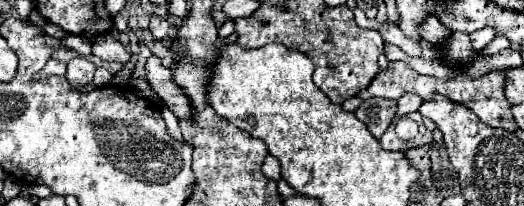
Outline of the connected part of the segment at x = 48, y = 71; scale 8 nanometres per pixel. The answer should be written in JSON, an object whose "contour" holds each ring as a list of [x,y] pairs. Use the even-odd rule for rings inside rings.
{"contour":[[[50,58],[48,64],[42,68],[42,74],[44,74],[44,76],[52,76],[52,74],[64,76],[64,72],[66,72],[66,64],[62,64],[62,62],[54,60],[54,58]]]}

